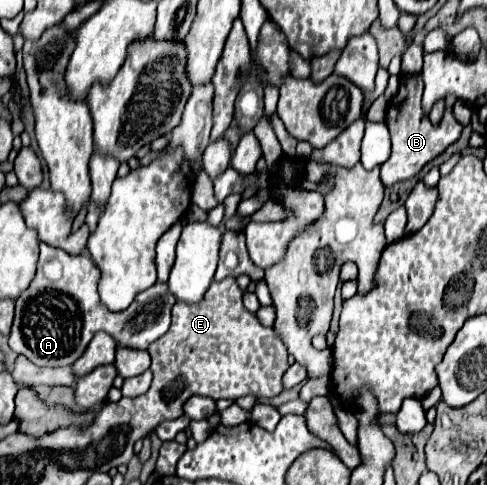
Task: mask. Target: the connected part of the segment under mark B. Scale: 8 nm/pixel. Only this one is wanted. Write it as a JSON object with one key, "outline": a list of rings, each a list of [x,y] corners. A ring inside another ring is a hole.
{"outline":[[[406,76],[400,84],[398,94],[390,100],[390,106],[398,108],[398,116],[396,116],[396,122],[392,122],[392,120],[388,122],[390,136],[392,136],[392,154],[382,164],[380,176],[382,176],[384,186],[392,186],[400,180],[408,180],[408,178],[416,176],[424,168],[424,164],[428,164],[432,158],[442,154],[452,142],[456,142],[460,138],[462,124],[454,118],[452,109],[445,109],[440,126],[432,126],[430,120],[422,112],[420,100],[422,100],[422,80],[420,80],[420,76]]]}

